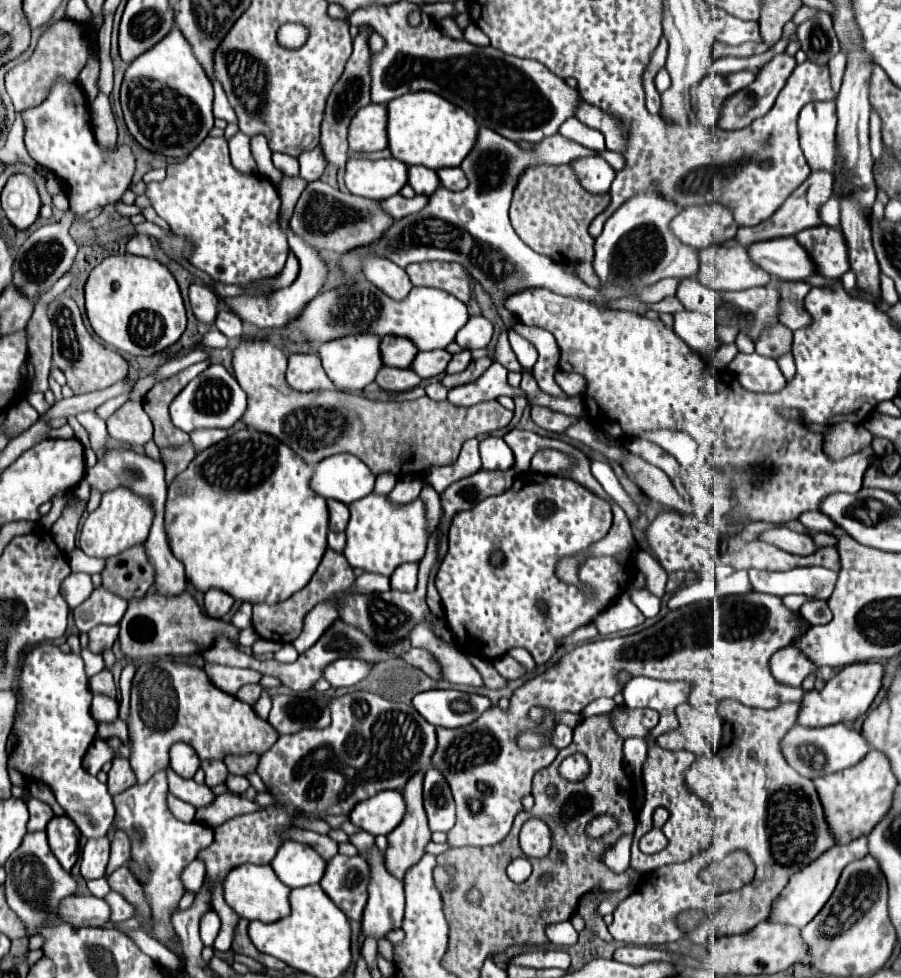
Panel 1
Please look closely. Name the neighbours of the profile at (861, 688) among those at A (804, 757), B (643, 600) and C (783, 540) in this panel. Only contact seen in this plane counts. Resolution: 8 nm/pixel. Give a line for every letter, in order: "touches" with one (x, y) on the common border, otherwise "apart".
A: touches (815, 726)
B: apart
C: apart

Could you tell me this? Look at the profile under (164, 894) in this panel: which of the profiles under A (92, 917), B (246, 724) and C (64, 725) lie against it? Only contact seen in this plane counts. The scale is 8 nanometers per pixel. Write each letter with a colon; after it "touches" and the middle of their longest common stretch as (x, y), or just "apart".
A: apart
B: touches (150, 777)
C: touches (113, 809)

